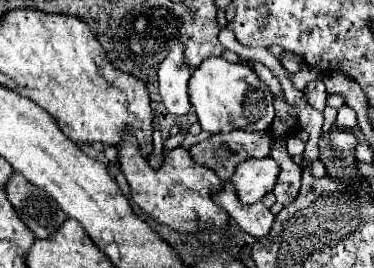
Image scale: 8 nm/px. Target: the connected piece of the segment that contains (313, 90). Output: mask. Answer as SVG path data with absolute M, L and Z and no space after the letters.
M322 81L310 82L304 89L304 93L308 101L310 101L310 105L320 107L320 111L324 111L324 107L326 107L326 95L328 93L326 93L326 87L324 87Z

